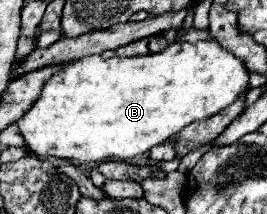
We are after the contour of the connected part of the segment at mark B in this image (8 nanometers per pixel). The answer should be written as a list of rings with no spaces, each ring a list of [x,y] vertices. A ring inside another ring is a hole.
[[[216,38],[190,42],[172,42],[168,48],[134,58],[100,58],[86,56],[68,64],[64,72],[52,76],[42,90],[40,100],[28,110],[28,114],[18,120],[20,134],[26,138],[28,148],[38,156],[70,158],[84,164],[102,162],[106,158],[134,158],[144,154],[152,146],[178,134],[184,126],[210,118],[220,110],[234,104],[248,90],[250,72],[246,64],[228,52]]]

